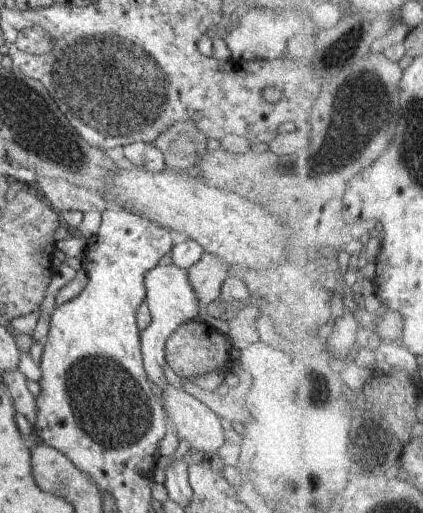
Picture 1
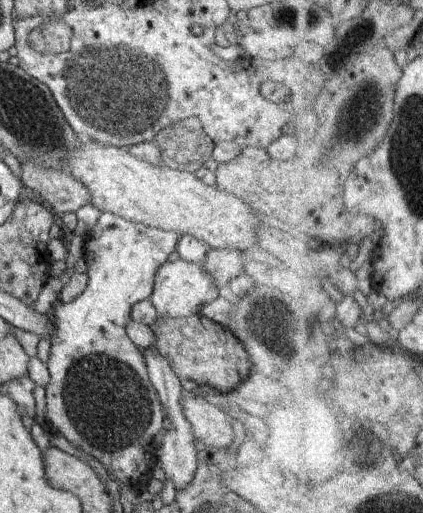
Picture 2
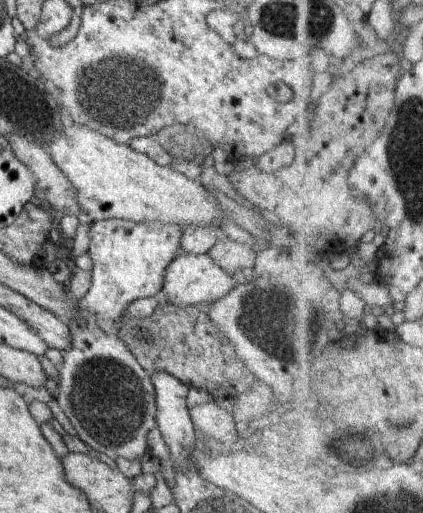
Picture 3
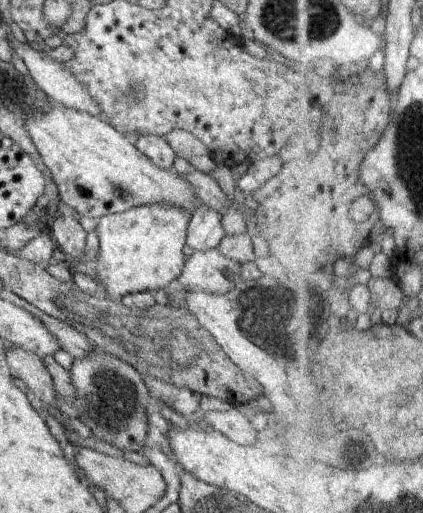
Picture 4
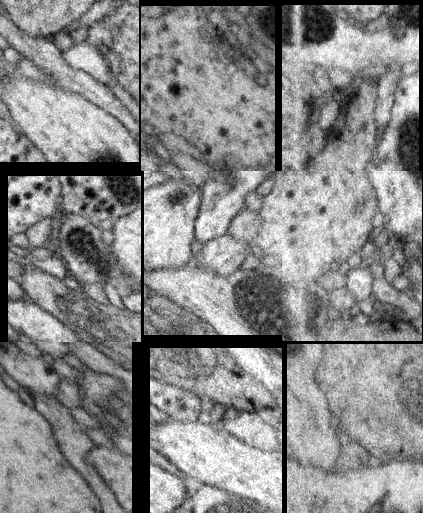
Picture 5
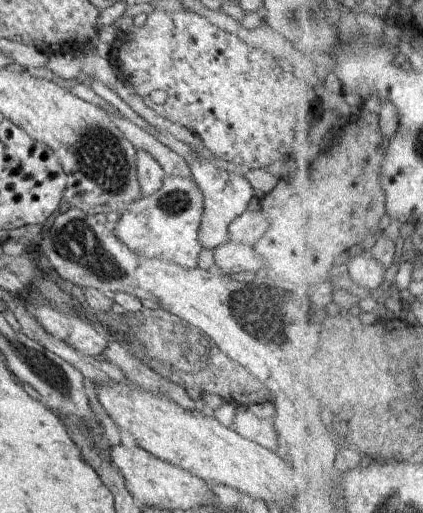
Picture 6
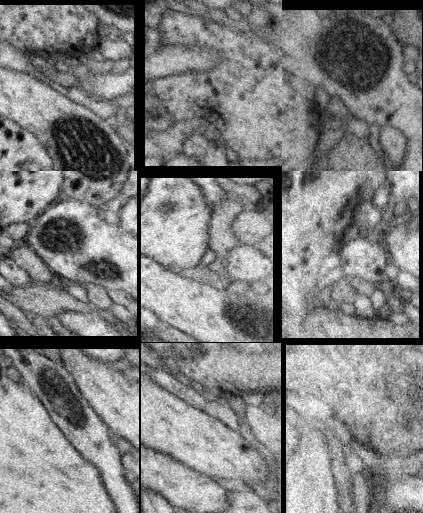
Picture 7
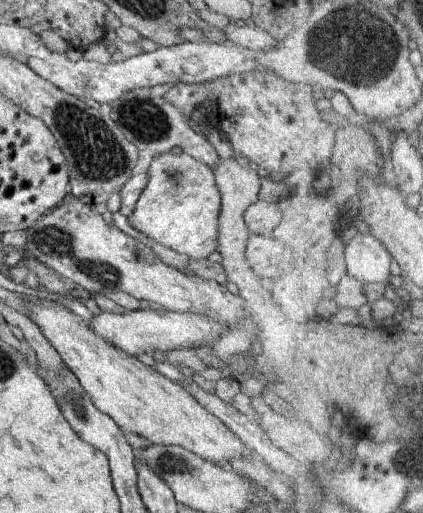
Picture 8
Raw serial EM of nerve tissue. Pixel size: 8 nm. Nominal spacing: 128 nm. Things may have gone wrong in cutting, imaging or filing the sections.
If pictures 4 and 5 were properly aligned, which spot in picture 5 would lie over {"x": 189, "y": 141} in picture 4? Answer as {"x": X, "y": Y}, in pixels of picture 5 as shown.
{"x": 181, "y": 147}

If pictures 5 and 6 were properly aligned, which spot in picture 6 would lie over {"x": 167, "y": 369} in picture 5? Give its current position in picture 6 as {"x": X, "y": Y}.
{"x": 158, "y": 364}

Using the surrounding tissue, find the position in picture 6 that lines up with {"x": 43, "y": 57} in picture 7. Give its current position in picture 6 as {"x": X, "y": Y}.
{"x": 51, "y": 52}

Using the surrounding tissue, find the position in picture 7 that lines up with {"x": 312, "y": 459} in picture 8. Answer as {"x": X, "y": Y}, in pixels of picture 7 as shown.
{"x": 316, "y": 461}

